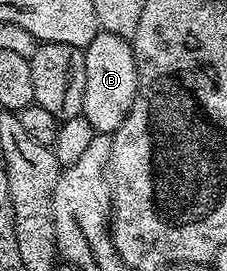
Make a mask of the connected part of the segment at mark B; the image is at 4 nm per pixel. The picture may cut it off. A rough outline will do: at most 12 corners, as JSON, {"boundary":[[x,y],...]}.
{"boundary":[[104,30],[85,48],[82,114],[120,129],[138,70],[131,40]]}

